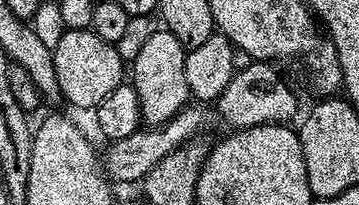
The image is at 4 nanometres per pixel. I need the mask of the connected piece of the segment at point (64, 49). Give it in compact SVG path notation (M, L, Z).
M89 29L84 31L67 31L60 41L53 44L54 68L61 98L66 98L74 107L90 107L97 109L100 101L112 93L112 89L124 82L122 67L124 61L120 57L117 46L108 41L100 41L96 33Z

